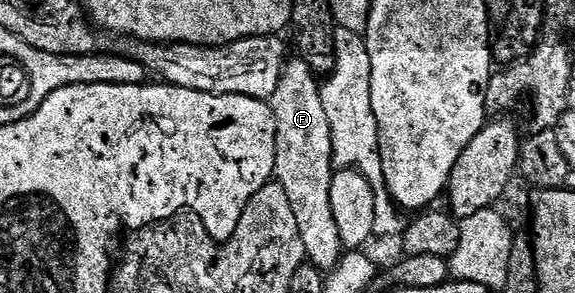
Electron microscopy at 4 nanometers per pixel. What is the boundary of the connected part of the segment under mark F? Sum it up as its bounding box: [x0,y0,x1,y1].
[269,60,345,271]

